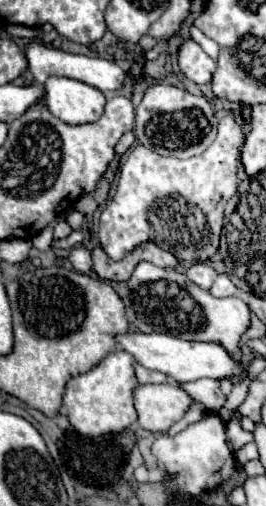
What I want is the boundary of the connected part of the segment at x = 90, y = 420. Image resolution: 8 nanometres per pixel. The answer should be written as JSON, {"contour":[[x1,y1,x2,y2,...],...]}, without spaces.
{"contour":[[117,350,101,360,99,366,71,378,63,398,69,422,81,436,103,436,111,432,121,432,137,422,137,412,133,406,133,390,139,386,135,378,135,358,125,350]]}

